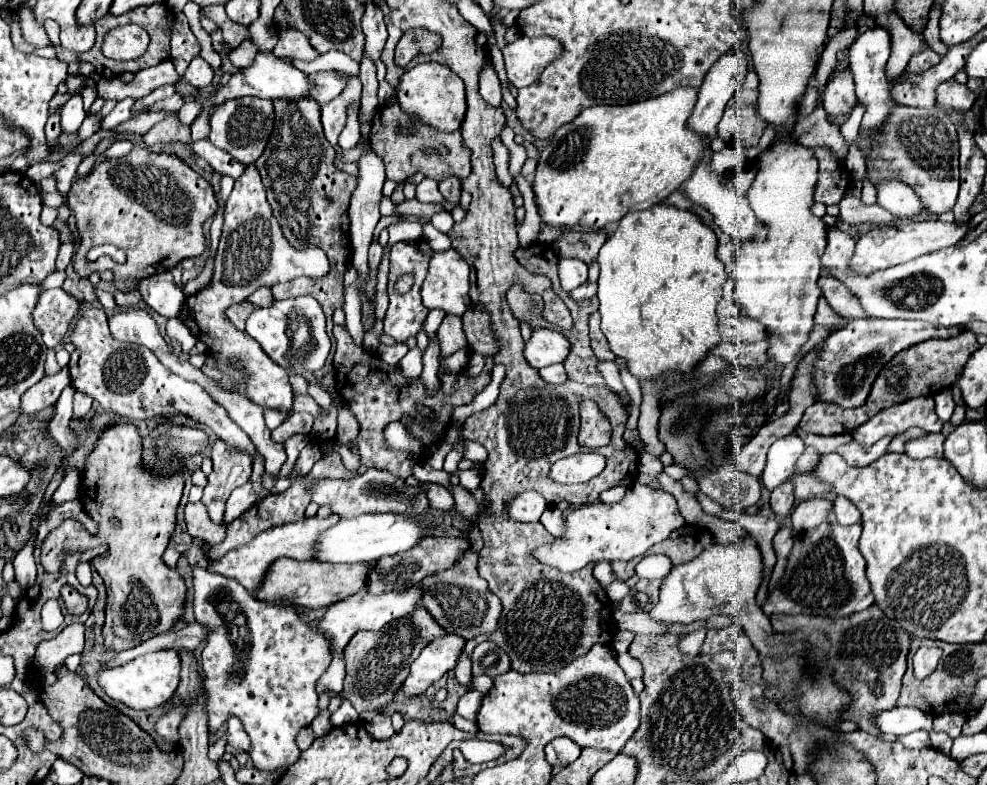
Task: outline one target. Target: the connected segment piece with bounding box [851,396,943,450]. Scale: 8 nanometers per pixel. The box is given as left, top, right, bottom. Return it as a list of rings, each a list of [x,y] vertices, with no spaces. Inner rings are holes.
[[[921,396],[897,406],[885,408],[883,412],[877,412],[875,416],[871,416],[871,420],[855,428],[857,432],[851,436],[865,450],[869,450],[883,436],[903,434],[911,426],[923,428],[925,432],[941,432],[943,422],[935,414],[933,396]]]

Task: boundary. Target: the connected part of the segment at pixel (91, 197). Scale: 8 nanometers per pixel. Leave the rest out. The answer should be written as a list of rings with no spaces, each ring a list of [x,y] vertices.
[[[133,148],[127,156],[123,156],[123,158],[105,158],[105,160],[103,160],[101,164],[97,164],[87,176],[75,178],[75,180],[73,180],[73,186],[71,186],[69,194],[67,194],[67,206],[69,206],[69,210],[73,212],[73,216],[75,216],[75,220],[77,220],[77,230],[79,230],[79,234],[81,234],[81,246],[79,246],[79,250],[75,252],[75,258],[73,258],[73,268],[75,268],[75,272],[79,274],[79,278],[89,278],[89,274],[95,272],[95,270],[85,268],[85,254],[87,254],[93,246],[99,246],[99,244],[115,244],[115,246],[119,246],[119,248],[123,248],[123,250],[127,252],[127,262],[125,262],[123,266],[113,266],[113,268],[109,268],[109,270],[113,272],[113,276],[115,276],[113,282],[115,282],[115,286],[117,286],[121,292],[133,292],[133,290],[137,290],[137,282],[139,282],[139,280],[149,278],[149,276],[155,276],[155,274],[159,274],[159,272],[167,272],[167,270],[171,270],[173,266],[177,266],[181,260],[191,258],[191,256],[201,256],[201,254],[207,250],[205,234],[203,234],[203,222],[205,222],[209,216],[215,214],[215,210],[217,210],[217,200],[215,200],[215,196],[213,196],[211,184],[209,184],[201,174],[197,174],[193,168],[189,168],[183,160],[179,160],[177,156],[167,154],[167,152],[153,152],[151,148],[137,148],[137,150]]]

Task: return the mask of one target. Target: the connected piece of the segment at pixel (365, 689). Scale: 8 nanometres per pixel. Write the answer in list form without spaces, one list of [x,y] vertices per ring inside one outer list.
[[[415,608],[411,616],[393,620],[391,624],[383,626],[377,632],[357,632],[345,648],[345,656],[349,656],[349,664],[345,668],[347,678],[341,696],[349,698],[349,702],[355,706],[357,712],[367,712],[367,710],[383,712],[385,706],[393,702],[395,692],[403,686],[413,660],[417,660],[421,650],[431,640],[445,634],[447,632],[443,632],[443,628],[435,624],[435,620],[425,608]]]

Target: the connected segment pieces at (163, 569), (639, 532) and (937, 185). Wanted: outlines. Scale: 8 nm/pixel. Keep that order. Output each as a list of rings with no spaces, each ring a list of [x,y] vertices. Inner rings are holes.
[[[119,422],[111,424],[103,430],[99,436],[93,452],[87,456],[85,466],[81,470],[81,490],[79,490],[79,500],[87,512],[87,516],[97,522],[99,530],[111,532],[109,538],[109,556],[93,558],[93,568],[99,572],[99,576],[105,580],[107,586],[107,612],[105,612],[105,626],[103,626],[103,638],[107,650],[113,652],[123,652],[133,648],[135,644],[163,634],[171,630],[185,612],[185,596],[187,596],[187,586],[179,572],[175,568],[169,568],[161,556],[169,544],[169,538],[175,530],[175,514],[177,506],[183,494],[183,472],[175,472],[171,476],[159,476],[157,472],[145,468],[141,464],[141,454],[143,454],[143,442],[139,436],[139,430],[131,422]],[[111,518],[119,520],[119,526],[111,524]]]
[[[631,484],[627,494],[617,504],[585,504],[575,508],[565,518],[565,530],[551,542],[537,546],[531,554],[541,564],[559,568],[561,572],[575,572],[587,564],[631,560],[645,554],[653,544],[669,538],[669,534],[685,524],[677,500],[665,490],[653,490],[643,484]]]
[[[897,106],[895,112],[887,118],[887,126],[883,126],[881,140],[875,140],[873,144],[867,144],[861,136],[857,136],[857,146],[865,156],[867,172],[871,184],[877,184],[879,180],[903,180],[907,186],[915,188],[915,194],[919,200],[923,200],[923,208],[929,214],[943,214],[955,206],[957,192],[959,192],[959,142],[957,142],[957,126],[949,120],[949,114],[939,108],[909,108],[909,106]]]

